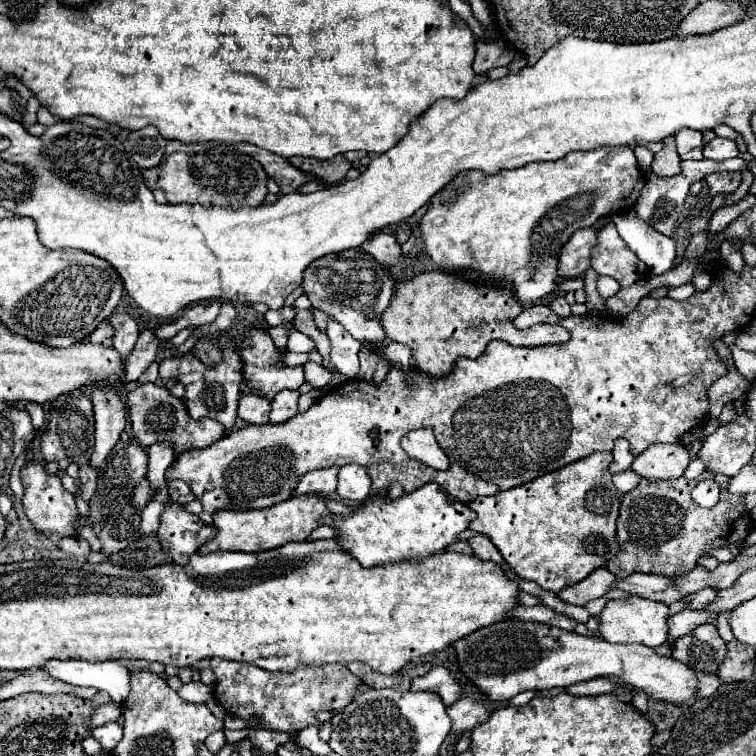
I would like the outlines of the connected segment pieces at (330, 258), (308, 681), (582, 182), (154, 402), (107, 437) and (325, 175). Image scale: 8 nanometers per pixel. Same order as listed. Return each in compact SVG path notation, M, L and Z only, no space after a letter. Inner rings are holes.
M360 247L346 249L342 253L324 255L312 261L312 265L304 269L302 289L314 309L338 321L358 341L374 343L378 351L384 353L384 357L388 357L390 365L398 363L402 369L410 369L408 367L408 363L412 361L410 347L386 339L384 329L380 325L380 317L384 309L390 305L394 293L394 279L390 279L390 275L382 269L378 261L374 261L372 255L364 253Z
M212 657L210 665L212 665L212 671L216 673L214 697L228 713L242 717L242 719L248 719L250 715L254 715L254 717L258 717L262 729L284 731L290 735L294 735L296 731L302 731L312 723L318 723L318 719L316 719L318 711L344 709L350 704L353 697L356 697L358 687L360 687L360 693L364 693L368 689L368 685L362 685L362 681L356 675L352 675L346 665L324 665L324 667L312 667L312 669L296 669L296 673L270 673L256 665L228 661L228 659L220 659L220 657Z
M632 147L574 151L558 161L528 163L494 175L486 175L476 169L464 171L430 199L432 203L420 221L424 247L432 261L446 271L456 271L460 275L464 271L472 277L480 271L482 277L494 279L490 283L514 287L516 299L528 303L556 289L558 253L572 233L582 227L592 227L600 217L632 209L646 185L644 178Z
M154 383L138 385L134 391L128 393L128 413L132 419L132 433L138 445L150 447L154 443L168 441L174 445L176 455L188 449L210 447L212 443L216 443L226 435L224 425L218 425L218 421L212 421L212 419L192 421L192 417L188 417L188 411L184 409L184 403L172 397L166 387L158 387Z
M98 387L92 393L96 419L96 445L90 465L100 467L126 427L126 403L116 387Z
M336 155L332 161L318 161L318 159L306 159L306 157L294 157L290 161L298 169L324 179L326 185L338 185L340 181L344 181L346 171L352 167L344 155Z

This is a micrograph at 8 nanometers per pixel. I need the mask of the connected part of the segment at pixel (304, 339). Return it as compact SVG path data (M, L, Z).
M296 329L290 331L288 351L312 351L312 349L316 349L316 345L314 345L314 341L308 335L302 335Z

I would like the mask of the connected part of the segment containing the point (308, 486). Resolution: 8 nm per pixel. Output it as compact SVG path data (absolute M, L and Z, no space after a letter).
M326 467L326 469L318 469L318 471L310 471L306 475L302 475L294 495L320 495L320 497L328 497L336 491L338 485L338 471L340 467Z

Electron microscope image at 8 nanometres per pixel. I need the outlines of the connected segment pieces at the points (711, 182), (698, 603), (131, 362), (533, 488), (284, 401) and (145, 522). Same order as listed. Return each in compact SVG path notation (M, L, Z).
M712 173L712 175L706 177L708 193L712 197L720 195L720 193L734 193L740 183L742 183L740 173Z
M704 589L704 591L700 591L700 593L694 593L694 595L690 595L692 599L690 599L690 609L704 609L704 605L708 603L708 601L712 601L712 597L714 597L714 589Z
M144 329L136 341L134 351L128 359L124 359L124 377L120 383L132 383L138 381L138 377L150 367L150 363L156 359L156 351L160 347L160 341L154 337L152 331Z
M594 451L576 463L536 477L536 481L500 491L492 497L476 497L468 505L476 513L476 519L470 521L470 529L490 537L518 577L536 581L540 587L558 593L560 589L586 579L594 569L606 565L618 553L616 519L622 493L612 485L612 473L608 471L610 461L610 451Z
M280 391L276 399L272 401L272 411L270 411L270 423L286 423L298 413L298 391Z
M150 501L150 503L146 505L146 509L142 511L142 525L140 525L138 533L136 533L136 539L158 531L162 511L164 511L164 503L162 503L162 501Z

